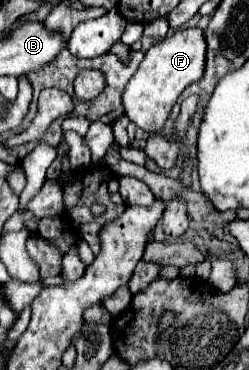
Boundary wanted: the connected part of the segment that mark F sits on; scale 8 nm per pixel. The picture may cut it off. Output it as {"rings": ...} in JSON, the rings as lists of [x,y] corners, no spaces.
{"rings":[[[199,27],[177,29],[167,39],[161,39],[155,45],[151,45],[123,93],[123,105],[129,119],[145,131],[161,133],[181,93],[191,83],[197,83],[203,77],[205,57],[207,57],[207,41],[203,29]]]}

